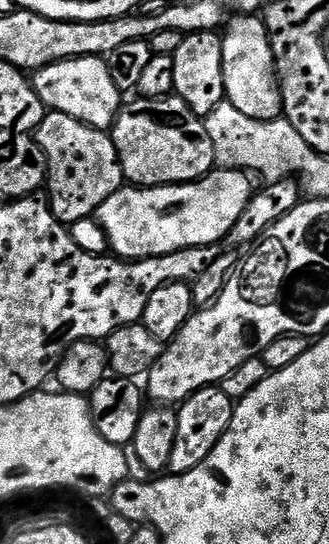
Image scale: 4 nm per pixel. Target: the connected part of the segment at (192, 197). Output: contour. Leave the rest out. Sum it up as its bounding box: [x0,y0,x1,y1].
[96,170,252,260]

